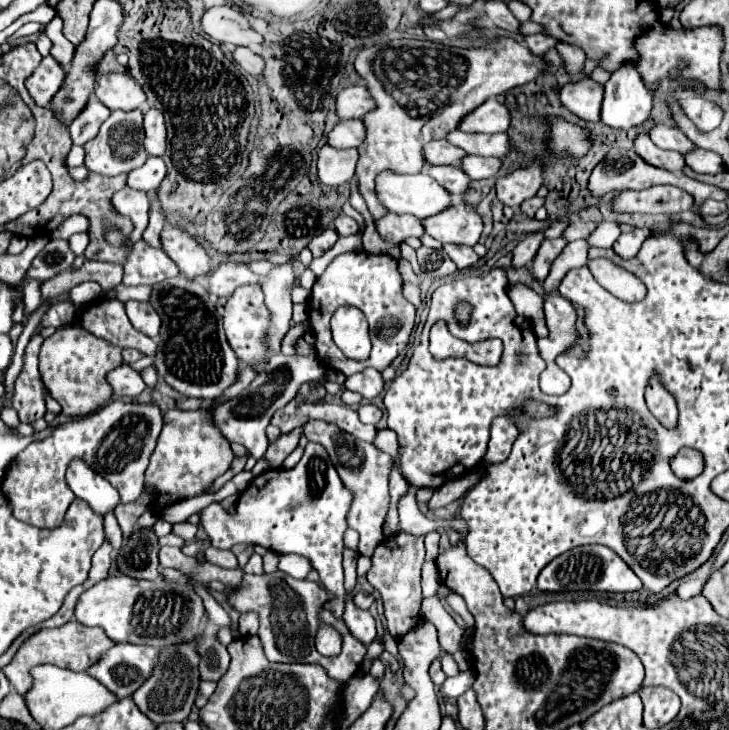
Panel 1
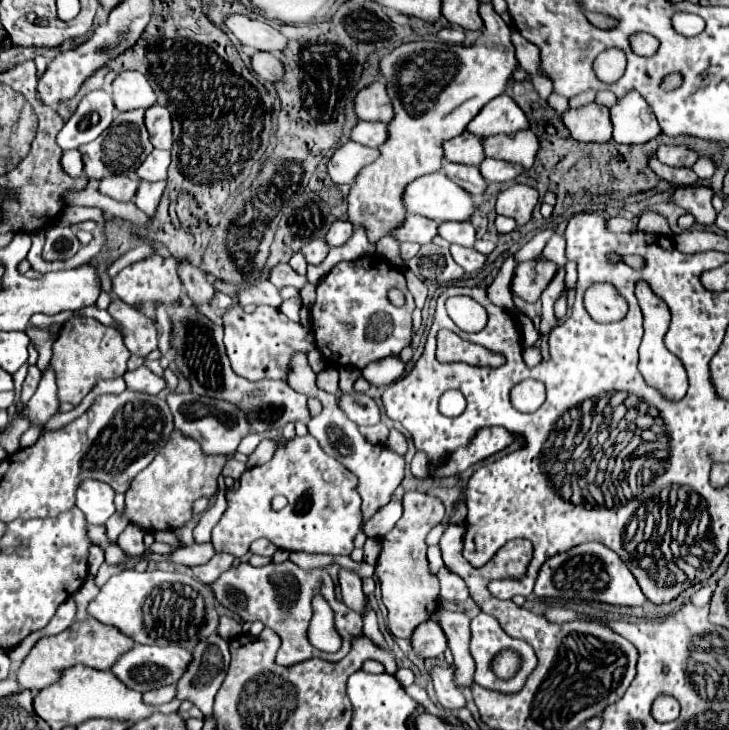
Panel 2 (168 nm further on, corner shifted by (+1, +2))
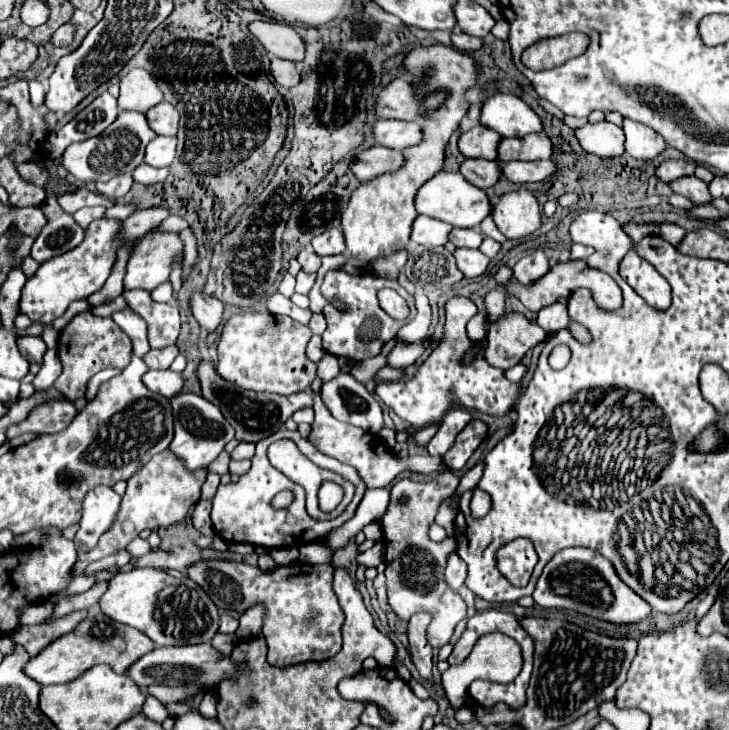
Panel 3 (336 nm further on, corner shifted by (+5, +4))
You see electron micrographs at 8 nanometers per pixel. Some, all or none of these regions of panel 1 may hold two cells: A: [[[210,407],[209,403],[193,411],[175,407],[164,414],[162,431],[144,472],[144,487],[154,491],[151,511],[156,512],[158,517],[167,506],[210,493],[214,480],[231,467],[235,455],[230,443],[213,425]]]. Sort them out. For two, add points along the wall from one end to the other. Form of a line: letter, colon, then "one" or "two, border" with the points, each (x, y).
A: one

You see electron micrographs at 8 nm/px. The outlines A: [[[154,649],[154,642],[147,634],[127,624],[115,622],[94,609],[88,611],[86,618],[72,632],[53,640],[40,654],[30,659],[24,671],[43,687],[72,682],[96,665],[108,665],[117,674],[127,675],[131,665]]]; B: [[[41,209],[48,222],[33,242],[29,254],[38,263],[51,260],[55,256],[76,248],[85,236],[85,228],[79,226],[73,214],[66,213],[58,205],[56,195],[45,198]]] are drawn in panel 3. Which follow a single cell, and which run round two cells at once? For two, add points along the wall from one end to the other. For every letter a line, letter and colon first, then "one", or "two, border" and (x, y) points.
A: one
B: one

